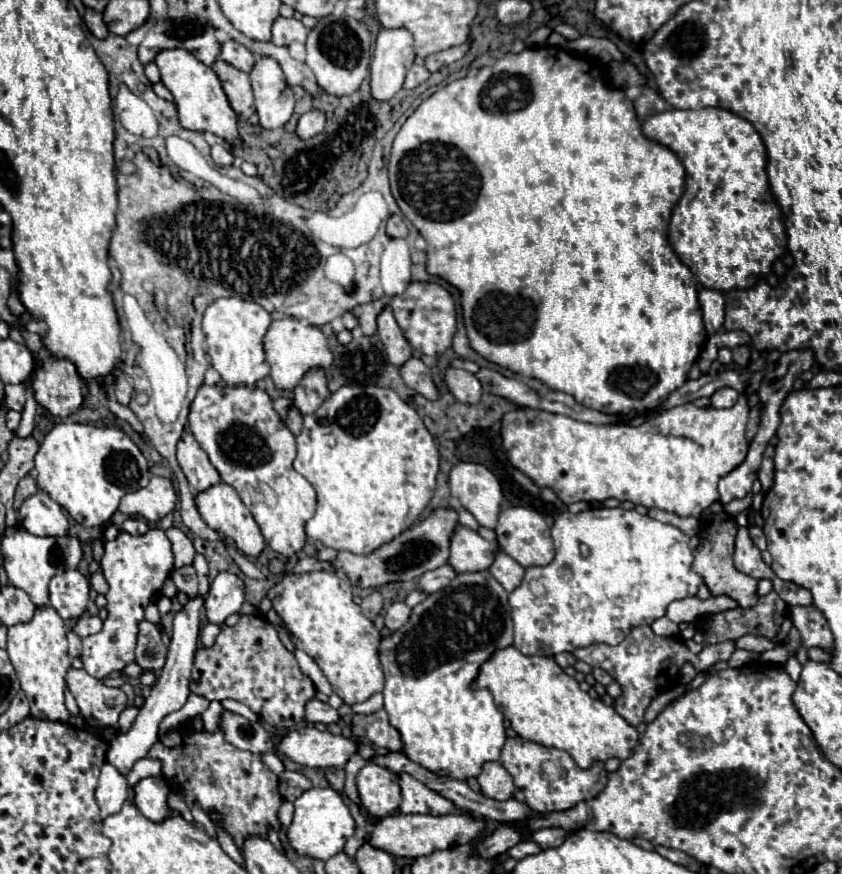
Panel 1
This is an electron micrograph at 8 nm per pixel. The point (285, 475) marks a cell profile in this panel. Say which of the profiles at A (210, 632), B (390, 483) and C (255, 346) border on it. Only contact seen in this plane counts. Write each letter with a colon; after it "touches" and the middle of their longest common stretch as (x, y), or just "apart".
A: apart
B: touches (311, 486)
C: touches (238, 385)

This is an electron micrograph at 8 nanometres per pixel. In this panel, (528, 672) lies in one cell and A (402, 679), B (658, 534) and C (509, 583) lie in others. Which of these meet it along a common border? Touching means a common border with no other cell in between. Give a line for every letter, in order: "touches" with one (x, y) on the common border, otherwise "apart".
A: touches (487, 688)
B: touches (530, 654)
C: apart

